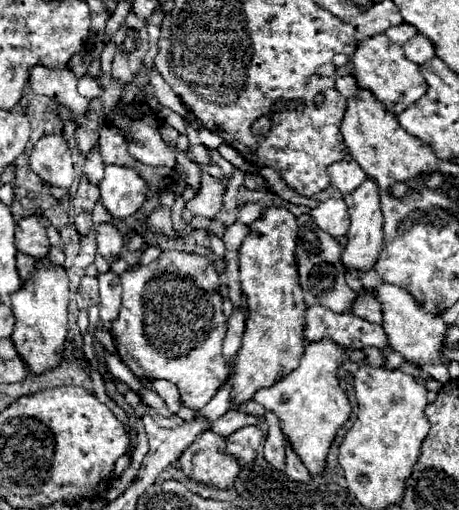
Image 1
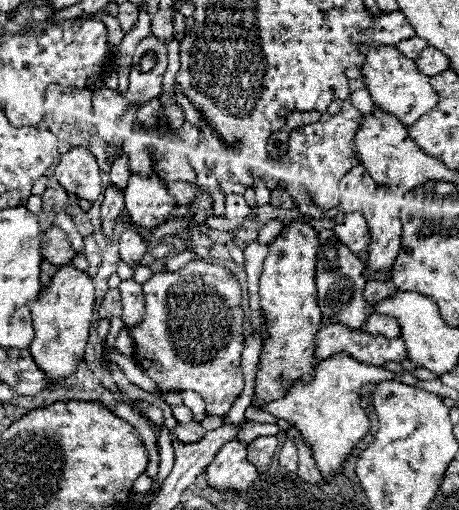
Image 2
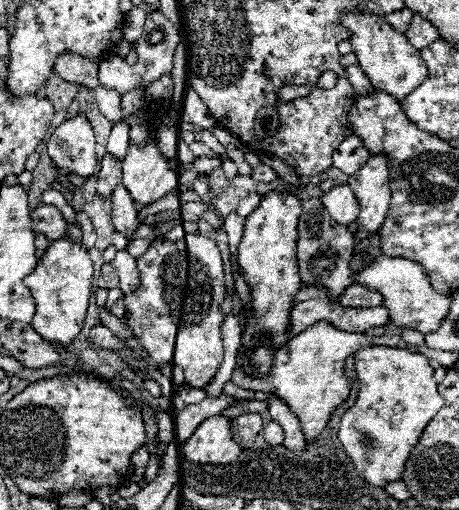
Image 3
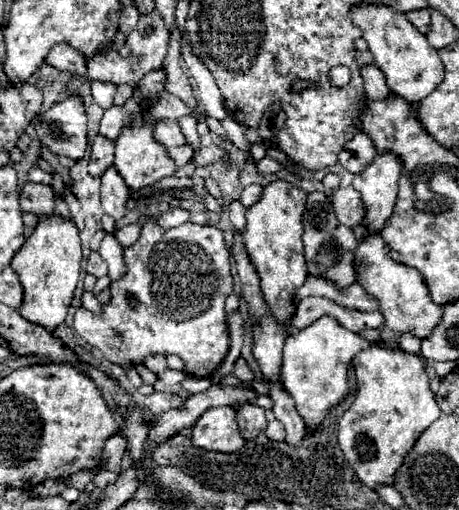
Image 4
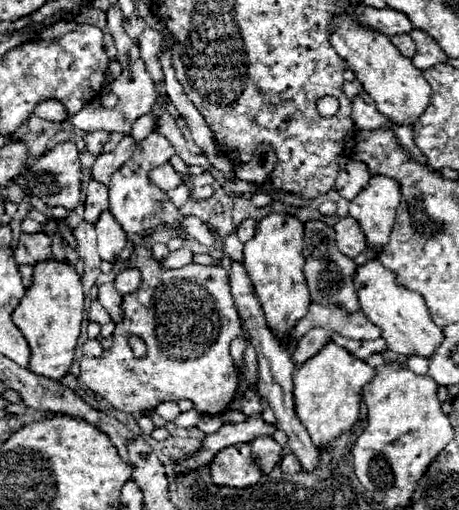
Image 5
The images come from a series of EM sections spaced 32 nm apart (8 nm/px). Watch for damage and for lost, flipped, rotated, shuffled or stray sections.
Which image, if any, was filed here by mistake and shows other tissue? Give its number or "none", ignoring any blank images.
none

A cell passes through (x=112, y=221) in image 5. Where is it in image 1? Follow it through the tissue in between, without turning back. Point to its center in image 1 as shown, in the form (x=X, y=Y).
(x=109, y=239)

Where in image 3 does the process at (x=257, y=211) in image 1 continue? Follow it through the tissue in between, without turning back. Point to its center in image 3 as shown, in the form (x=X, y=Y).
(x=249, y=204)

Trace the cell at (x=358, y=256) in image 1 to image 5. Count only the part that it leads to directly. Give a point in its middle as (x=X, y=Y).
(x=376, y=207)

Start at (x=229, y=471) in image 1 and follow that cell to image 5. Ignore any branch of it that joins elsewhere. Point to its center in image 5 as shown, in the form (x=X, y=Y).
(x=235, y=468)

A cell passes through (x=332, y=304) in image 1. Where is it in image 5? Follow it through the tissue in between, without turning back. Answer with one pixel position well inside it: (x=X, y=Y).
(x=329, y=275)

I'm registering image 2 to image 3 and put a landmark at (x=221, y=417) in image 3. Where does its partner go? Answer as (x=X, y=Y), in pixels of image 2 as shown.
(x=241, y=439)

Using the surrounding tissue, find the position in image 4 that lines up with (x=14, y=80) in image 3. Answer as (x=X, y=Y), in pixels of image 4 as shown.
(x=6, y=67)

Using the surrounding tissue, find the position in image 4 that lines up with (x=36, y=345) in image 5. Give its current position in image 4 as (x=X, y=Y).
(x=31, y=291)

